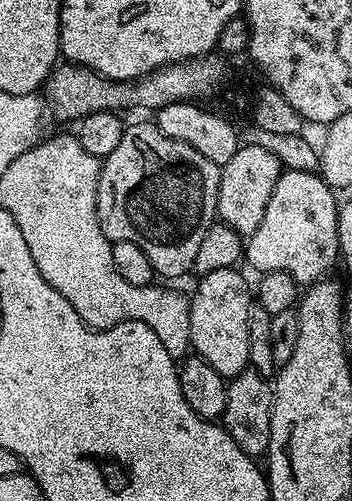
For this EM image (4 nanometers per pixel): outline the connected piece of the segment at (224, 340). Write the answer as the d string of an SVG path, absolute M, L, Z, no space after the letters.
M229 266L228 268L216 268L216 272L208 272L197 279L198 287L190 298L190 315L192 316L192 328L190 329L190 344L193 353L212 364L221 378L231 380L242 370L251 365L248 346L248 308L252 301L252 286L246 283L246 278L241 274L241 269Z

